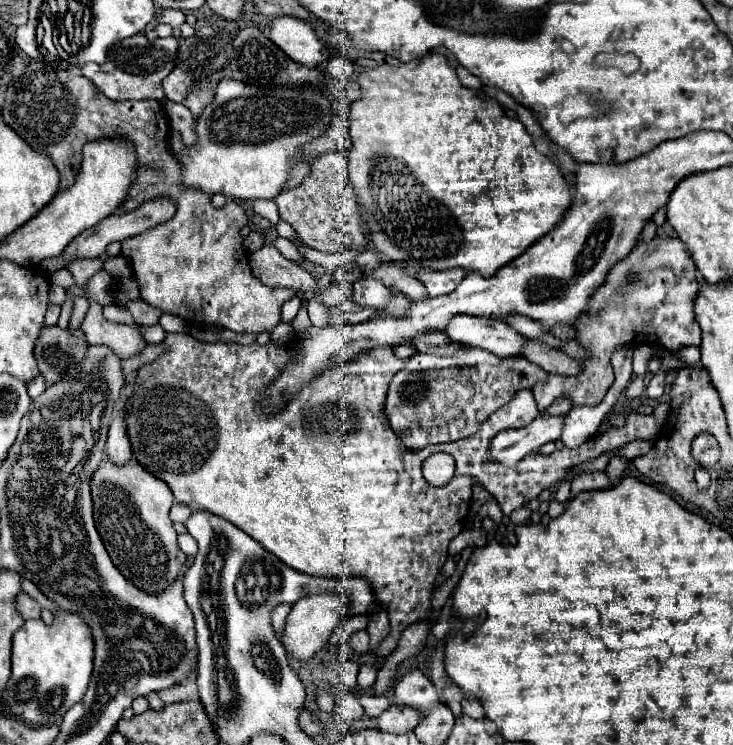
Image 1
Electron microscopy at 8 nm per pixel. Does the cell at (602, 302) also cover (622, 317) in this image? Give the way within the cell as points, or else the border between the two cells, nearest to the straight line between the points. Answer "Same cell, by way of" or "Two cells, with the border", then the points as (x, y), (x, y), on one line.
Same cell, by way of (611, 311)

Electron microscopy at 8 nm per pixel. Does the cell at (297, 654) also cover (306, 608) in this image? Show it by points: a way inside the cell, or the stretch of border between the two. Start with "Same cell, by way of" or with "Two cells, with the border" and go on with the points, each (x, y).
Same cell, by way of (299, 630)

